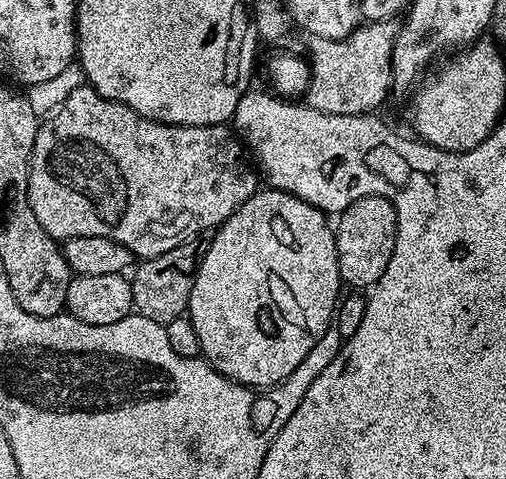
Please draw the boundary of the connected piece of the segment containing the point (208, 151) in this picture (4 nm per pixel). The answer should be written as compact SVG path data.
M88 85L75 88L62 101L61 108L46 123L44 120L38 126L33 154L29 161L28 194L30 207L34 211L35 217L38 218L39 225L50 234L50 237L58 241L64 241L71 237L111 237L111 241L119 241L119 245L123 245L128 251L132 251L138 260L159 257L159 253L167 253L167 249L175 249L175 245L184 243L186 239L192 239L205 233L201 231L207 230L206 232L208 232L210 229L220 227L258 189L258 172L255 170L254 164L251 162L242 140L228 126L216 123L215 125L196 127L195 125L171 125L170 123L151 121L147 117L135 113L135 109L103 97L94 87Z

